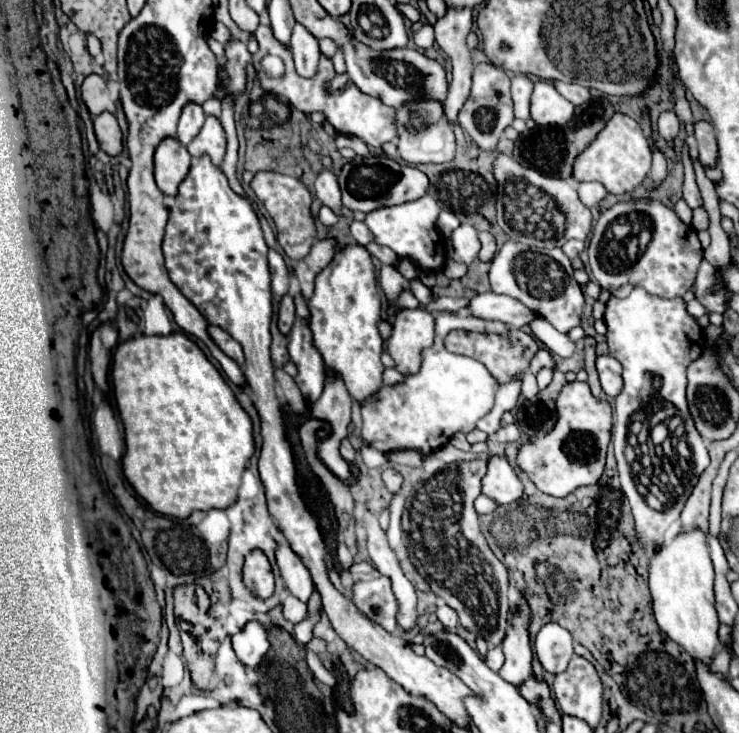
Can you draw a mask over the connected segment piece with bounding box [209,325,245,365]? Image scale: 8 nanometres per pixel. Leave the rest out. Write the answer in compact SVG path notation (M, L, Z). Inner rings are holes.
M209 327L209 335L213 337L213 341L221 347L223 353L227 353L231 359L235 359L239 365L245 365L245 355L243 355L243 349L241 345L227 333L223 331L221 327Z

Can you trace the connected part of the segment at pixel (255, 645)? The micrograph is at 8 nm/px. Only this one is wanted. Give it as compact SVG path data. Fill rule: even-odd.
M257 621L247 623L243 627L243 631L239 631L237 635L233 635L233 649L237 653L237 659L245 667L257 669L261 665L261 659L265 657L265 653L269 649L267 631Z

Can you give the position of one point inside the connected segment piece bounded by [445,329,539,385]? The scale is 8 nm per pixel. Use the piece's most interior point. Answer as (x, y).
(507, 357)

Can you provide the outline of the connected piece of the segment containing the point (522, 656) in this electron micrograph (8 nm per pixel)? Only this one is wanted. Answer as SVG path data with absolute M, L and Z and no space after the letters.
M519 599L519 613L511 619L511 627L507 627L507 637L503 641L503 653L505 653L505 665L501 667L499 675L509 681L515 687L521 687L525 679L531 675L531 643L529 643L529 625L531 613L523 599Z

